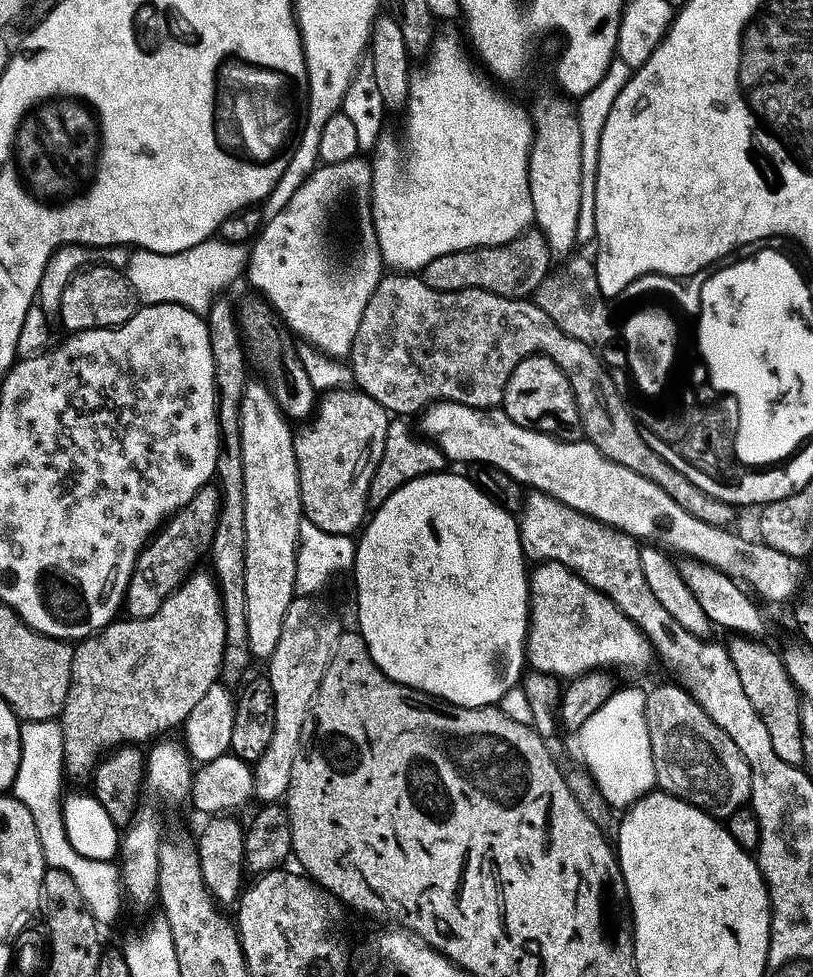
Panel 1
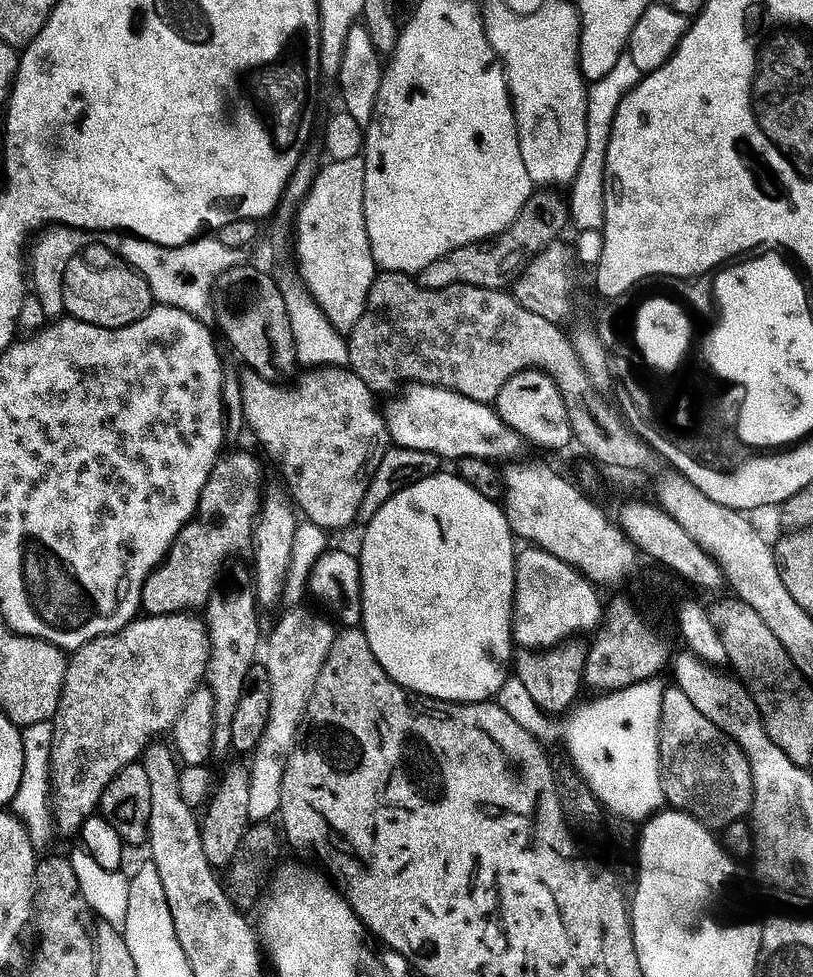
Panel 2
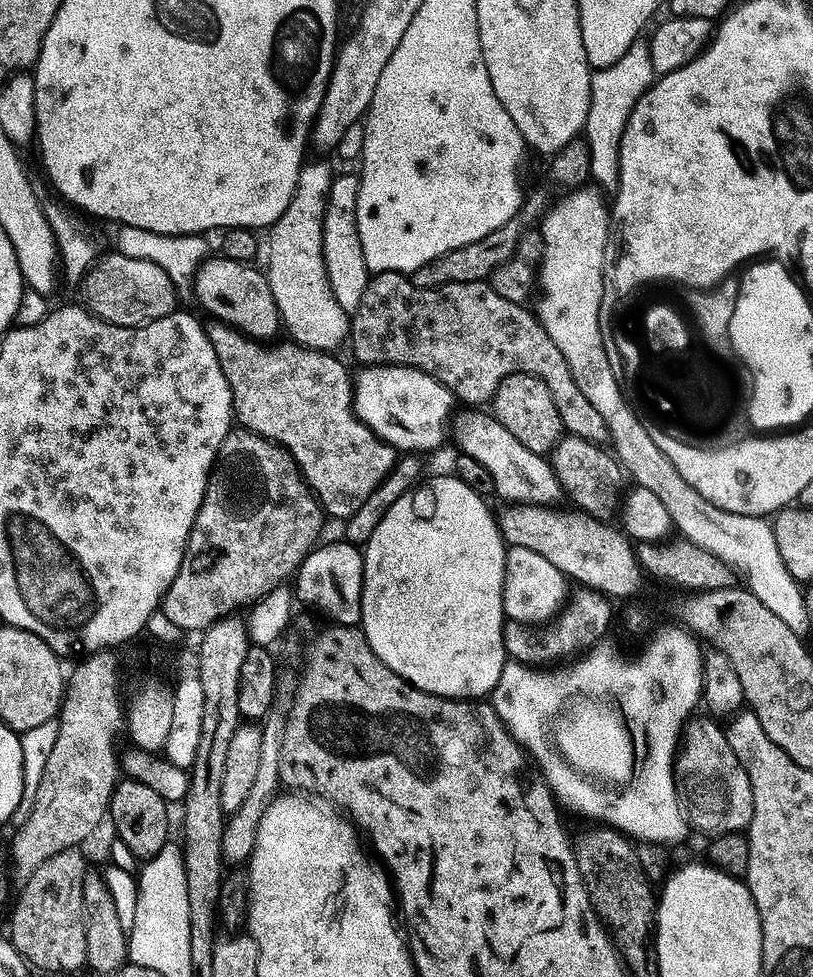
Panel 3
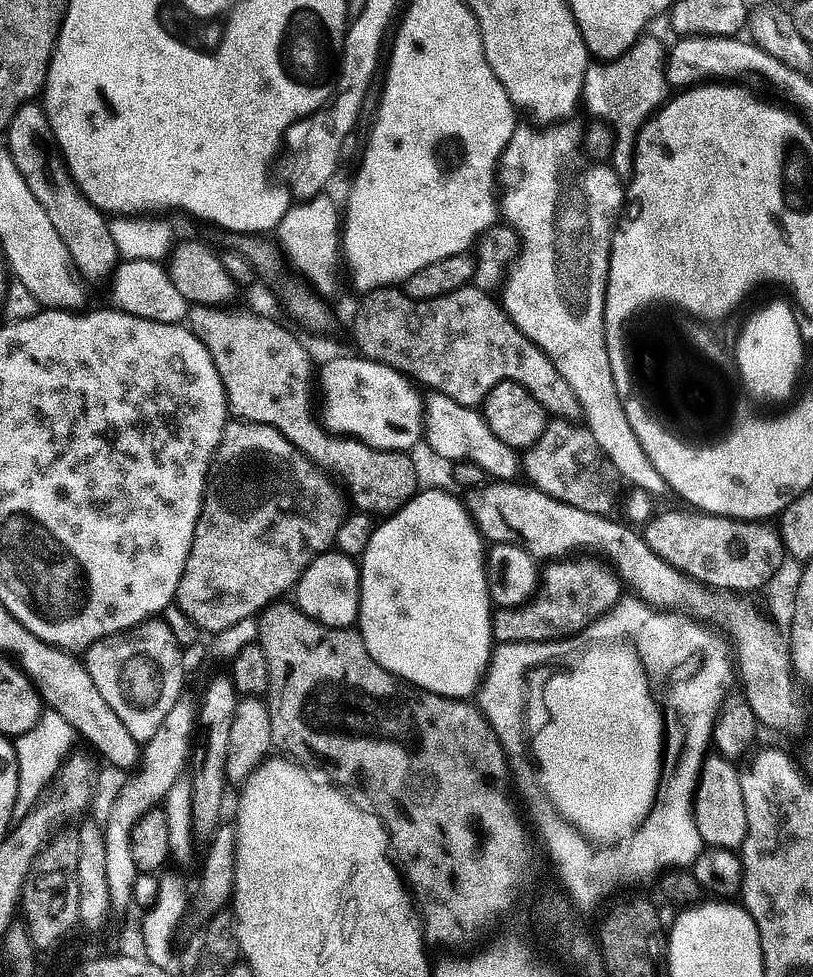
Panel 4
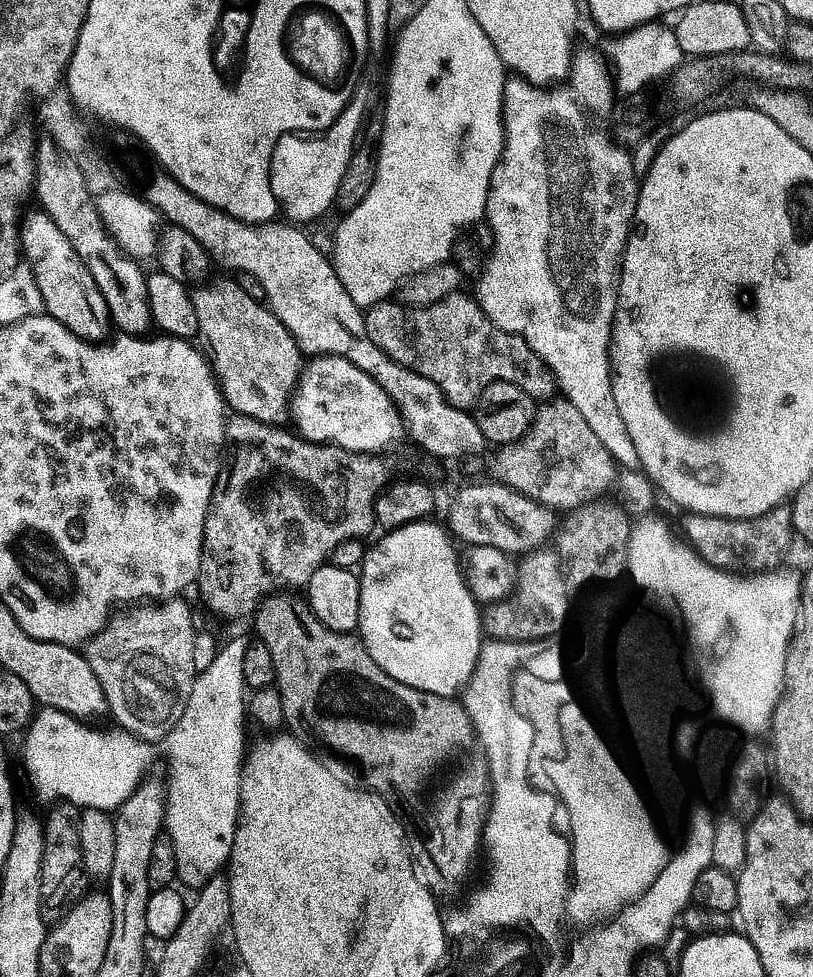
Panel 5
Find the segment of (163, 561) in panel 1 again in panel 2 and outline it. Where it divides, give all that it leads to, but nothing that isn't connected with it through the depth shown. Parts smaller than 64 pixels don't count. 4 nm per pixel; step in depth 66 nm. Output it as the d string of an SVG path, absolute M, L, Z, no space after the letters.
M230 452L216 461L202 490L198 515L180 531L168 557L146 582L140 603L147 615L175 616L203 609L213 599L225 575L228 556L253 547L254 540L248 537L252 488L244 484L244 476L248 476L248 480L264 480L264 472L258 457L248 452Z

